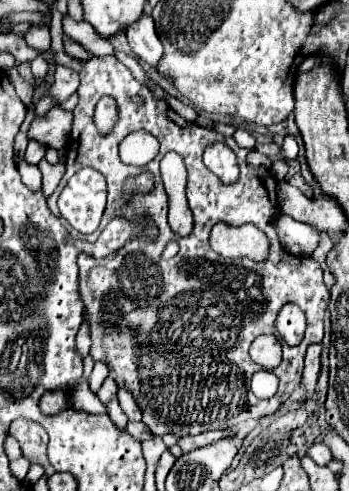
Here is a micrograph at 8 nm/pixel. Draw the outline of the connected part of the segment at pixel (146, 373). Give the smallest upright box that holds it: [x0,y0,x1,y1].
[47,56,330,438]

